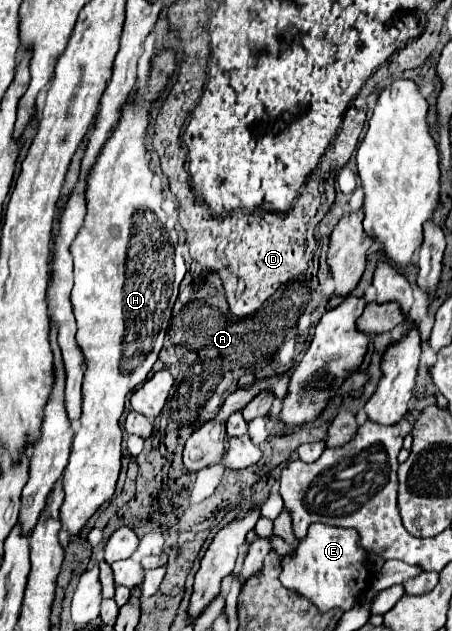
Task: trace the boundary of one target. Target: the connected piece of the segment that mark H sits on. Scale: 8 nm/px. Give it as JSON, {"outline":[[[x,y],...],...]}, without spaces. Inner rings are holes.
{"outline":[[[158,49],[152,57],[150,73],[144,89],[140,91],[140,99],[128,97],[128,101],[120,109],[120,119],[112,137],[104,143],[102,151],[96,157],[88,177],[86,177],[86,217],[70,245],[72,261],[74,261],[74,287],[70,295],[70,303],[74,309],[74,317],[78,323],[76,341],[86,359],[84,383],[82,383],[82,415],[80,425],[74,435],[70,463],[64,471],[64,505],[60,509],[62,525],[70,535],[78,535],[84,523],[96,513],[96,509],[106,503],[116,489],[116,481],[120,475],[120,439],[122,431],[118,419],[124,413],[126,395],[132,393],[140,383],[146,381],[152,365],[158,359],[162,349],[168,321],[172,317],[172,307],[178,297],[178,285],[186,273],[186,265],[182,253],[178,249],[180,239],[176,225],[162,211],[164,195],[154,187],[154,171],[150,169],[150,157],[146,149],[146,129],[150,119],[152,103],[164,93],[176,71],[176,51],[174,49]]]}

